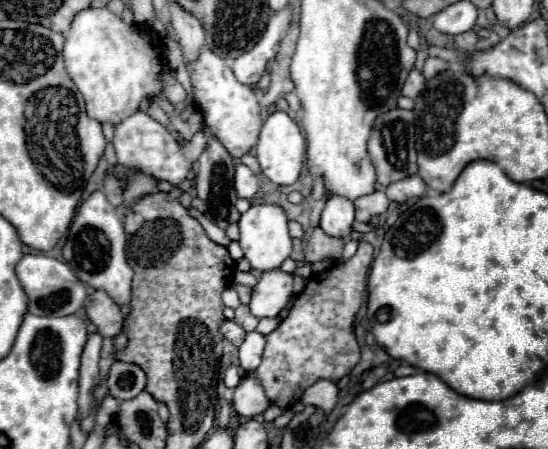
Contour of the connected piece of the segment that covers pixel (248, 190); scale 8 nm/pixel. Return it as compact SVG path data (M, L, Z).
M239 164L235 168L235 190L237 190L237 196L239 198L253 198L255 192L259 188L259 180L257 176L251 172L251 168Z

